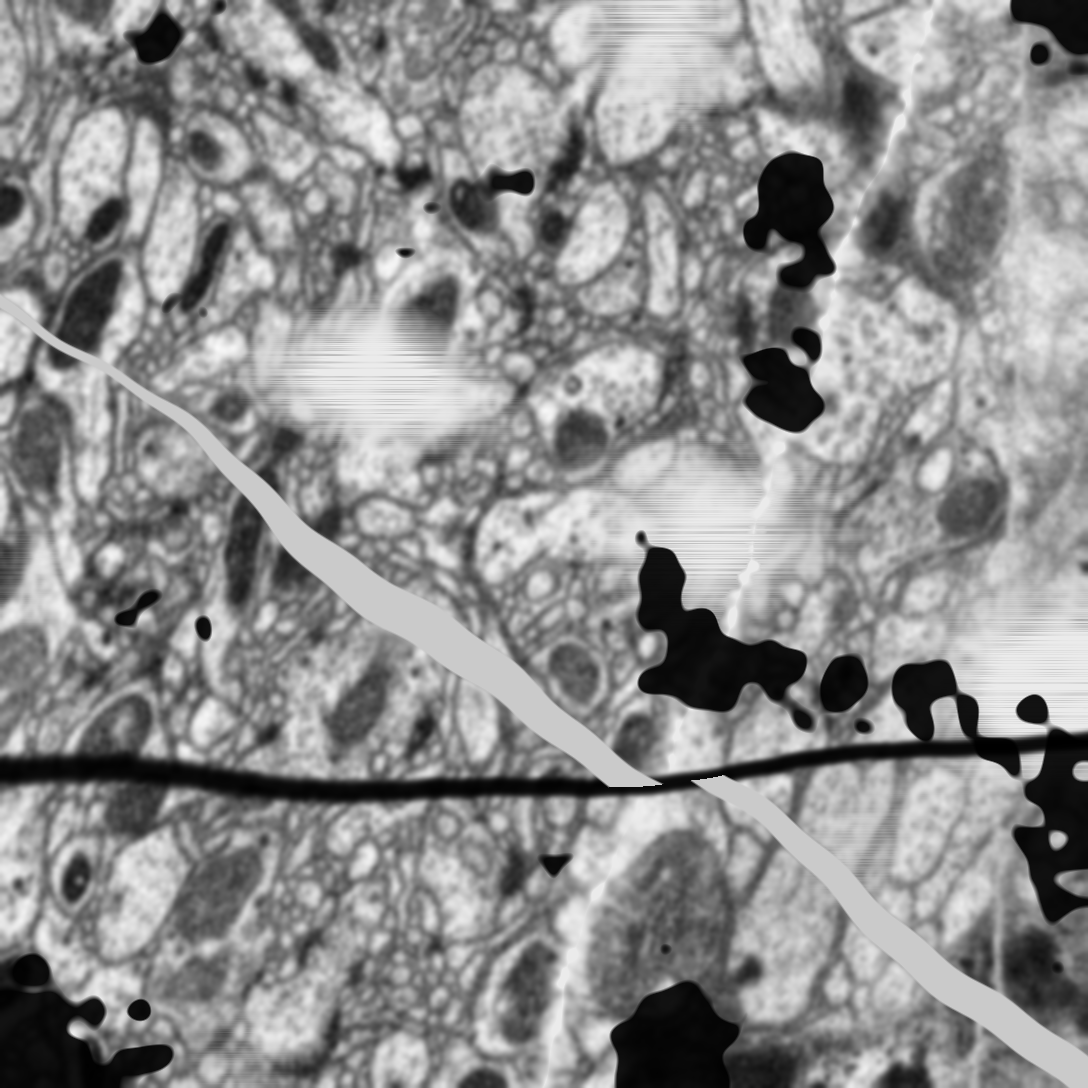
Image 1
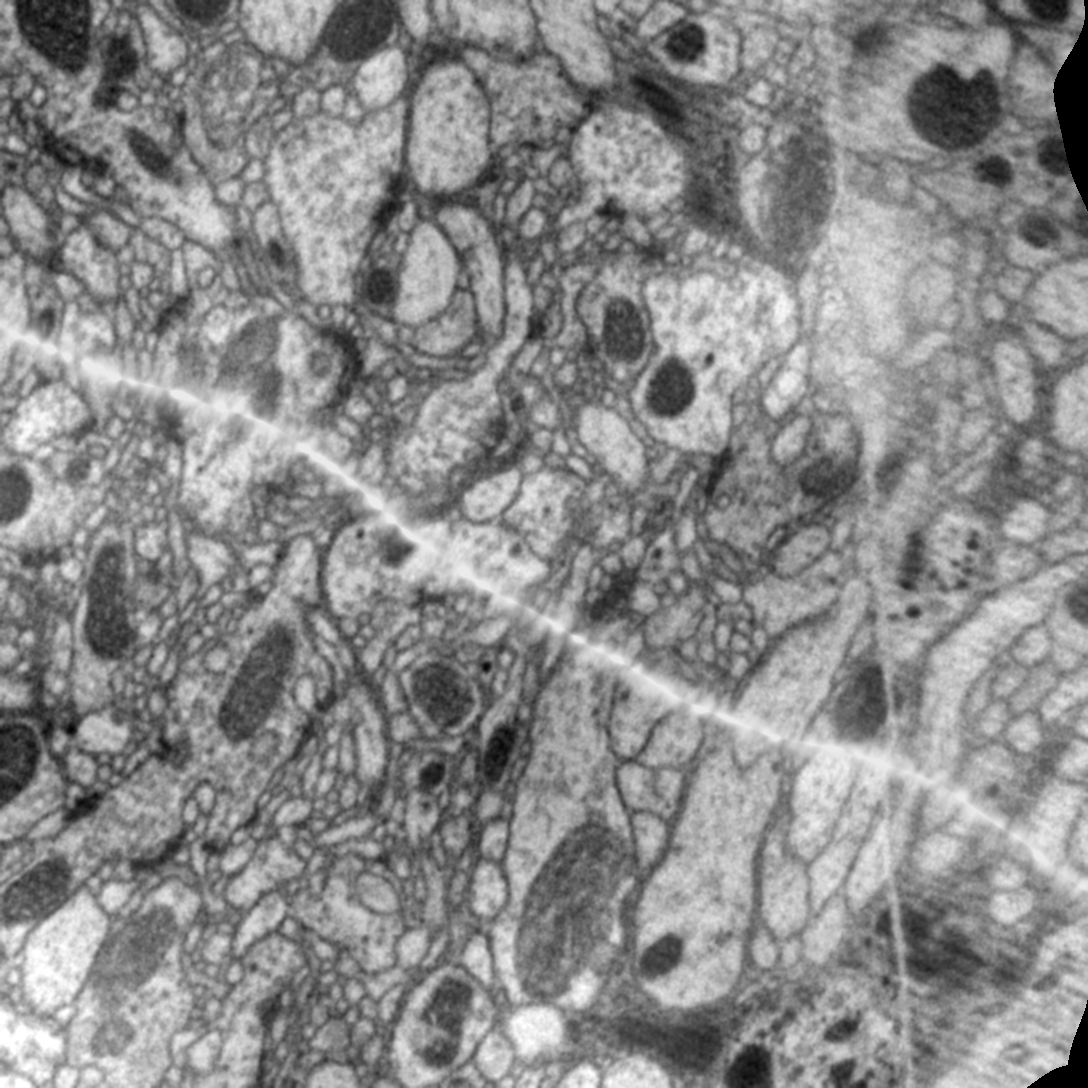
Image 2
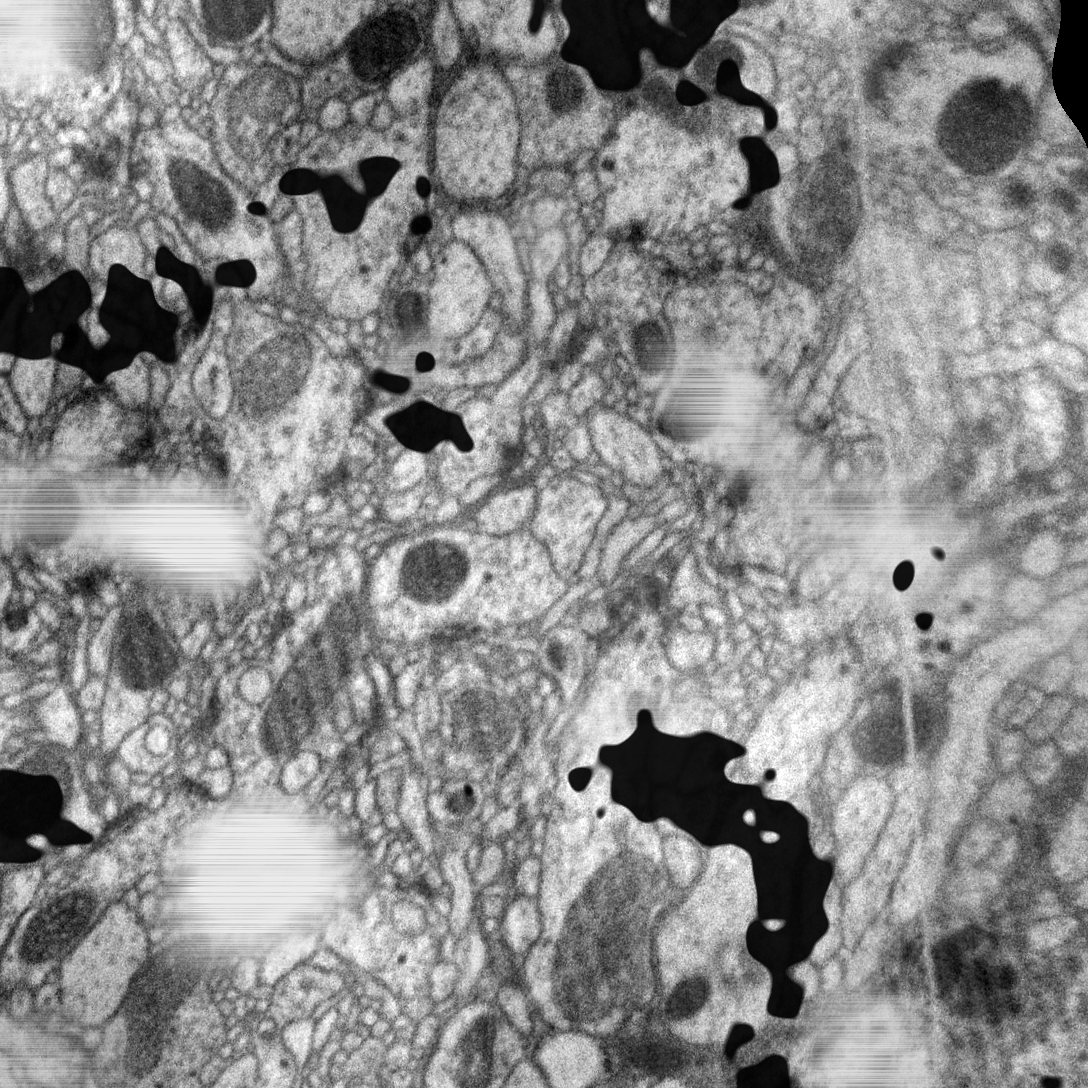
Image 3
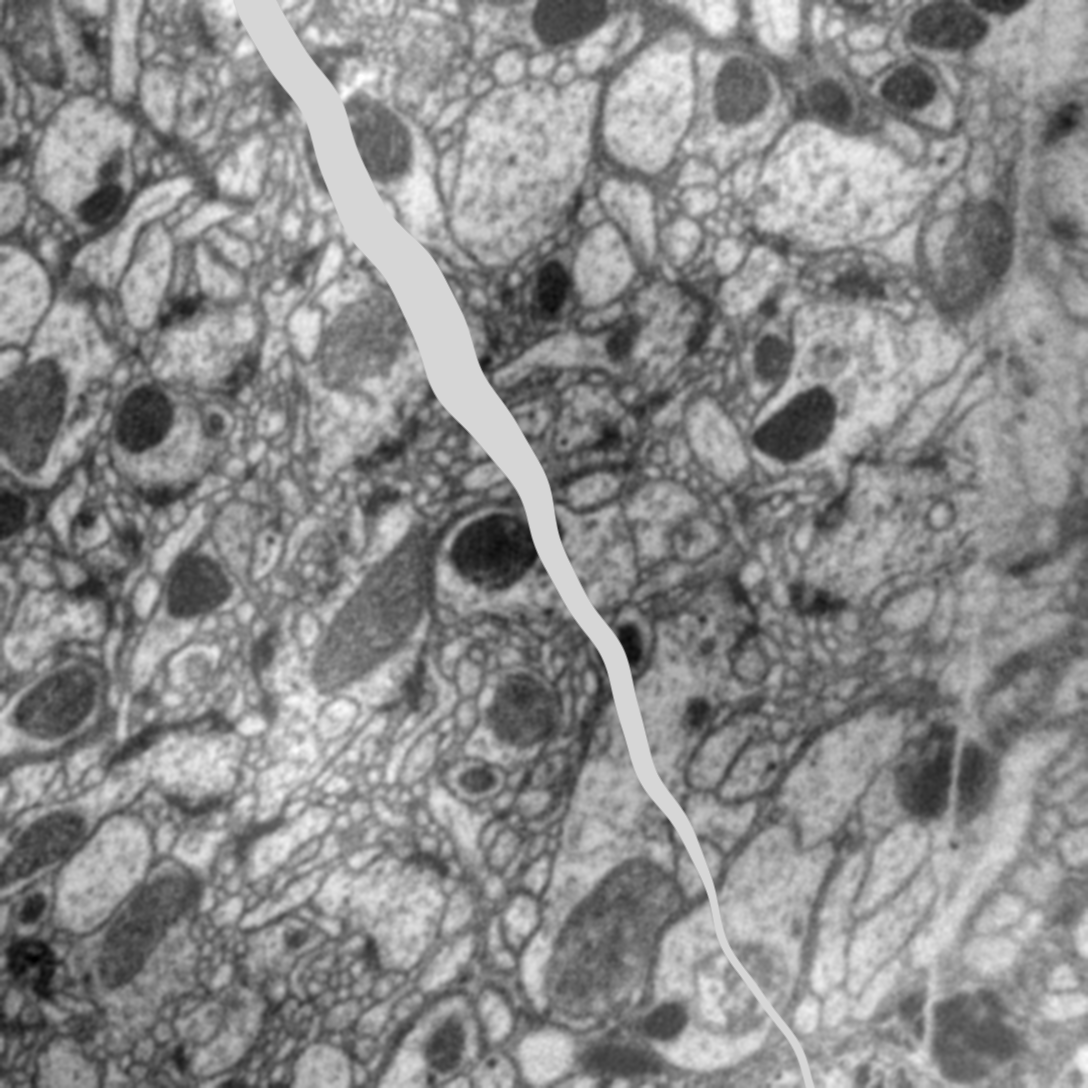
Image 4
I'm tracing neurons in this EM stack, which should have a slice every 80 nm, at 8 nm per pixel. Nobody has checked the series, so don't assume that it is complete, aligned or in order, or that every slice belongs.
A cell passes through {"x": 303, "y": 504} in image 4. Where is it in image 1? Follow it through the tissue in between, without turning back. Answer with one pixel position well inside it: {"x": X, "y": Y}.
{"x": 376, "y": 519}

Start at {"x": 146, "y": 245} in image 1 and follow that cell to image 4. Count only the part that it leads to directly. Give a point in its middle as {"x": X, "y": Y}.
{"x": 145, "y": 283}

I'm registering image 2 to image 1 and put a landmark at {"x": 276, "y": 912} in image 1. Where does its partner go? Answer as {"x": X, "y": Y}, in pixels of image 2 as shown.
{"x": 190, "y": 966}

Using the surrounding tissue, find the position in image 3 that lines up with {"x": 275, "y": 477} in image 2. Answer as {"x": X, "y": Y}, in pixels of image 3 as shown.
{"x": 312, "y": 503}

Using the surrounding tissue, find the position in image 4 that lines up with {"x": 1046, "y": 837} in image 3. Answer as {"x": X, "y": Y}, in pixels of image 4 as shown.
{"x": 1068, "y": 914}

